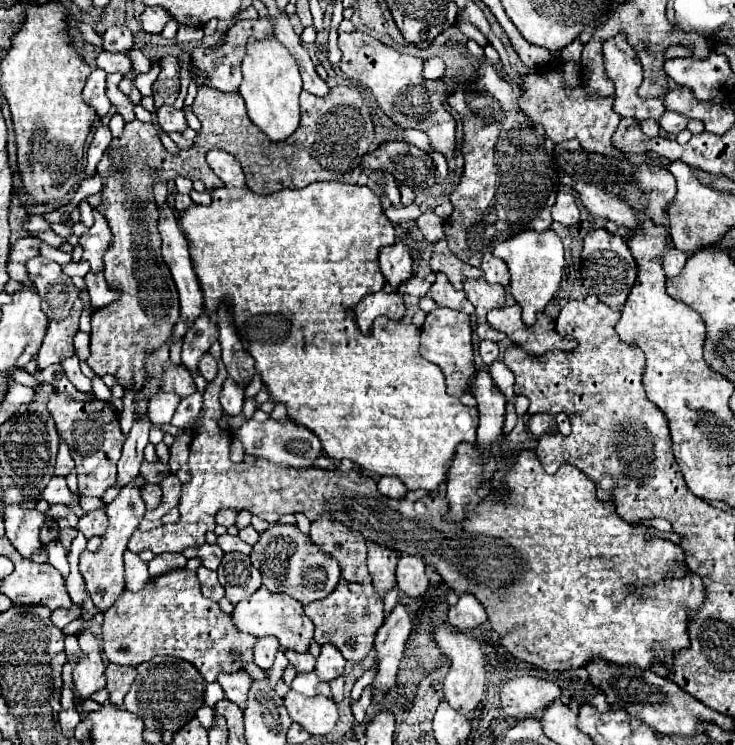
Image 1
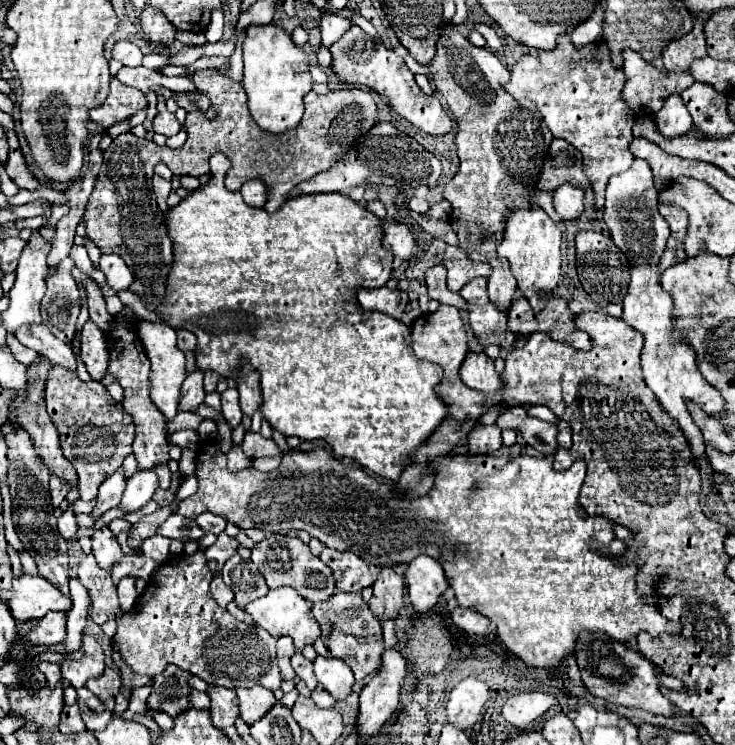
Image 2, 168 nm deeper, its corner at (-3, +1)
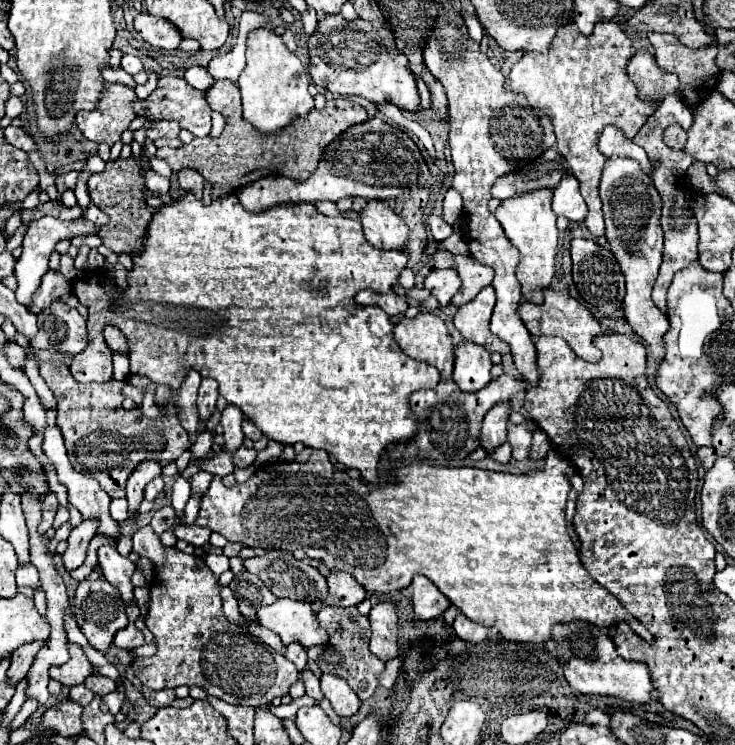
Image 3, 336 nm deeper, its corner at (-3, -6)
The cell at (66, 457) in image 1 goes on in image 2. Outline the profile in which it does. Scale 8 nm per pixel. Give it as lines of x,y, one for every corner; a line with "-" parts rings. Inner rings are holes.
52,475
52,477
50,477
50,495
52,495
52,505
58,507
58,505
64,501
64,497
66,497
66,493
68,493
70,489
74,489
72,483
62,481
58,475

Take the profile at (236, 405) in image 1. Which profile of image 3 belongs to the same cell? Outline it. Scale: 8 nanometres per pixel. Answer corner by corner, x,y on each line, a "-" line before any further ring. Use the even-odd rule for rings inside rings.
228,406
222,412
220,424
222,424
222,430
224,430
222,434
226,438
226,444
224,444
226,452
234,452
234,450
238,450
242,446
242,440
244,440
242,420
244,420
244,416
242,416
240,408
236,408
236,406

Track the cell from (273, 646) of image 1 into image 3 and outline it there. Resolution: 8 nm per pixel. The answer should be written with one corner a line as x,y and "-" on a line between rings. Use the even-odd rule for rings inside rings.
294,642
294,644
288,646
288,650
286,650
286,658
288,658
290,662
294,662
298,670
304,670
304,668
306,668
306,662
308,662
308,658
306,658
306,650
304,650
298,642

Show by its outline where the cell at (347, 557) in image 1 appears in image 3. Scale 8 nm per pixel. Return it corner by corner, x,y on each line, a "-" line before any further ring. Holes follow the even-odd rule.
330,572
328,576
328,596
322,600
326,606
358,606
366,600
366,590
346,572

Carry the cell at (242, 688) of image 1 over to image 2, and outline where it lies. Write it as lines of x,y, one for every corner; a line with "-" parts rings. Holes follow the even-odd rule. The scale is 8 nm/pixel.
254,685
252,689
238,687
236,693
238,693
238,701
240,701
240,717
248,725
258,721
276,703
274,693
262,685

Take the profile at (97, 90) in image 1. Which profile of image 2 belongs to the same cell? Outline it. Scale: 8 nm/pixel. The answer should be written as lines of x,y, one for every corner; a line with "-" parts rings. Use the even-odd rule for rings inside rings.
112,79
106,101
100,107
90,109
88,115
102,129
106,129
106,127
114,125
116,121
122,121
122,119
134,115
138,109
144,109
146,105
148,105
148,101
146,101
144,93
120,83
118,79

